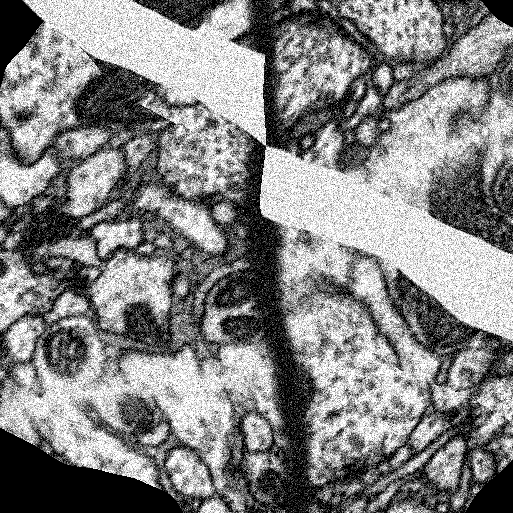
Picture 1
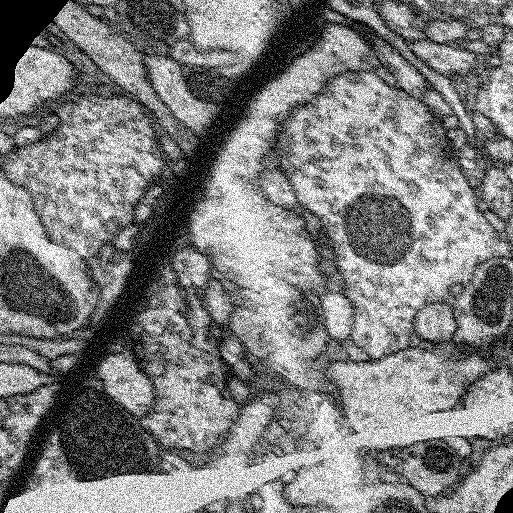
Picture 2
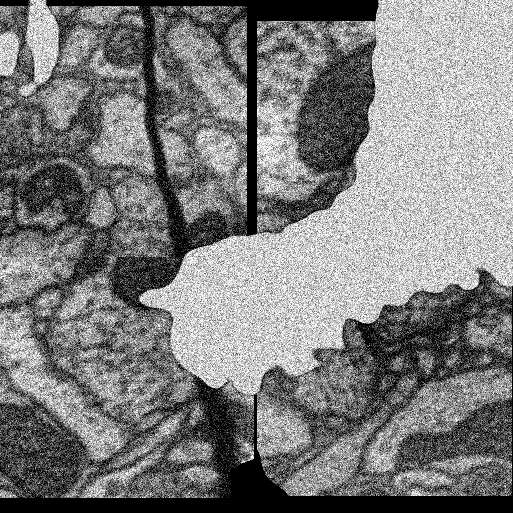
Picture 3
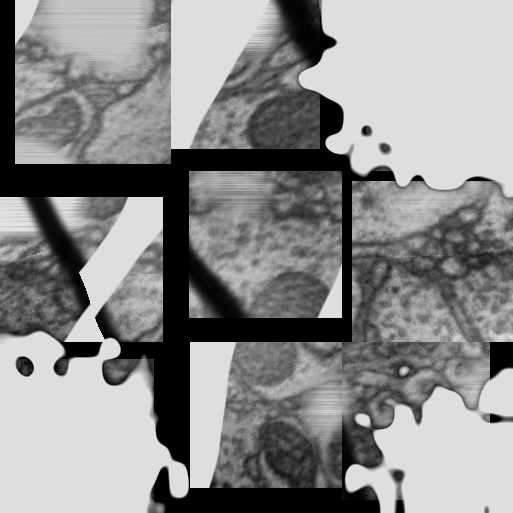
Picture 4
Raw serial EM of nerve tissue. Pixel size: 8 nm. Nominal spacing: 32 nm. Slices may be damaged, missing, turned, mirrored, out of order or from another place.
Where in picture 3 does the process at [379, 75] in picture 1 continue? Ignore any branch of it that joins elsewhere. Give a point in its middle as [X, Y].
[401, 362]

